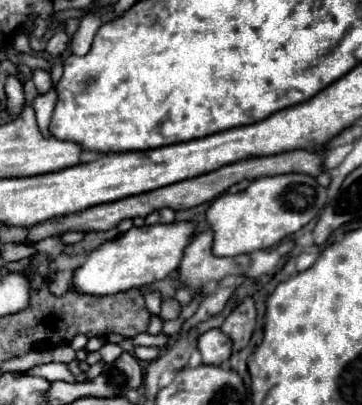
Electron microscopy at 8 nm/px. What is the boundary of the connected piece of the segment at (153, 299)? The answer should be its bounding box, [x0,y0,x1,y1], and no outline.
[145,291,161,315]

